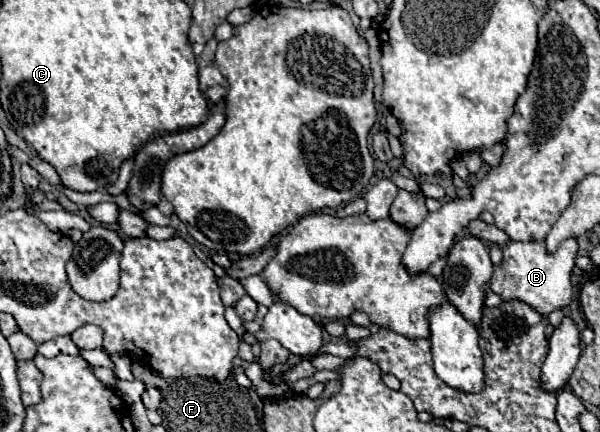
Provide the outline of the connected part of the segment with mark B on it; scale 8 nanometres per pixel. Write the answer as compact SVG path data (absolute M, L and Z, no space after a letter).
M568 237L562 241L562 245L554 251L548 253L544 241L510 241L502 249L502 263L494 267L494 273L488 281L488 289L500 295L504 301L508 299L520 299L542 315L548 315L554 309L562 309L570 303L572 297L572 285L570 285L570 275L574 267L578 251L578 239Z

